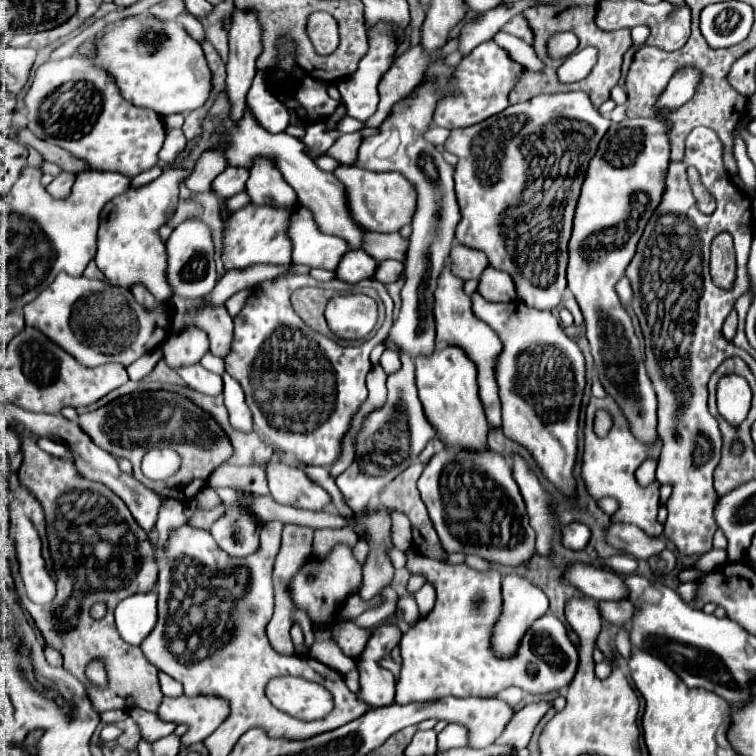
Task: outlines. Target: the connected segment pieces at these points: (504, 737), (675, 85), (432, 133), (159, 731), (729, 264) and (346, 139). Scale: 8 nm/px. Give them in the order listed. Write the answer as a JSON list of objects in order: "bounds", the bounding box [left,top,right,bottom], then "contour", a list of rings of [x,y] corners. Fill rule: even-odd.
[{"bounds":[495,701,549,749],"contour":[[[539,701],[539,703],[531,703],[531,705],[525,705],[523,709],[515,711],[511,721],[507,723],[505,731],[497,737],[495,745],[509,745],[513,749],[527,747],[535,725],[539,723],[539,719],[545,715],[547,709],[549,709],[549,703]]]},{"bounds":[657,69,699,109],"contour":[[[681,69],[657,100],[657,109],[677,109],[695,93],[699,73],[695,69]]]},{"bounds":[425,125,449,145],"contour":[[[433,125],[433,127],[425,133],[425,139],[431,141],[433,145],[441,145],[447,137],[449,137],[449,129],[441,129],[441,127],[437,127],[437,125]]]},{"bounds":[129,709,175,741],"contour":[[[131,709],[129,715],[141,727],[141,737],[145,741],[157,741],[175,731],[175,723],[167,723],[167,721],[159,719],[159,715],[155,715],[155,713],[149,713],[143,709]]]},{"bounds":[711,233,735,287],"contour":[[[719,233],[711,243],[711,277],[719,287],[731,287],[735,281],[735,251],[731,233]]]},{"bounds":[327,133,361,163],"contour":[[[351,133],[351,135],[341,135],[333,147],[327,151],[329,155],[341,159],[341,163],[353,163],[353,159],[357,159],[357,149],[361,145],[361,137],[359,133]]]}]

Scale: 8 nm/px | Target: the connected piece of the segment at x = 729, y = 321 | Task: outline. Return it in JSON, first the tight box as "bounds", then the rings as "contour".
{"bounds":[723,311,737,341],"contour":[[[731,311],[731,313],[727,315],[725,323],[723,323],[723,335],[725,335],[725,339],[727,339],[727,341],[731,341],[731,339],[733,339],[735,329],[737,329],[737,313],[735,313],[735,311]]]}

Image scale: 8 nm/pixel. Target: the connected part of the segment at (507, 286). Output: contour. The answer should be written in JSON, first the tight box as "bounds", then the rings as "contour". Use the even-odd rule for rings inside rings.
{"bounds":[477,267,517,301],"contour":[[[487,267],[481,273],[477,293],[487,301],[513,301],[513,299],[517,299],[513,279],[507,273],[497,271],[493,267]]]}

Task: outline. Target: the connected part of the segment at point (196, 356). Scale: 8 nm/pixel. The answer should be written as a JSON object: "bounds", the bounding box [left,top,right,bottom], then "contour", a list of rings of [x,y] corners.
{"bounds":[161,327,209,371],"contour":[[[189,327],[177,337],[169,337],[161,349],[165,353],[165,363],[177,371],[179,367],[199,363],[201,357],[209,353],[209,337],[203,329]]]}

